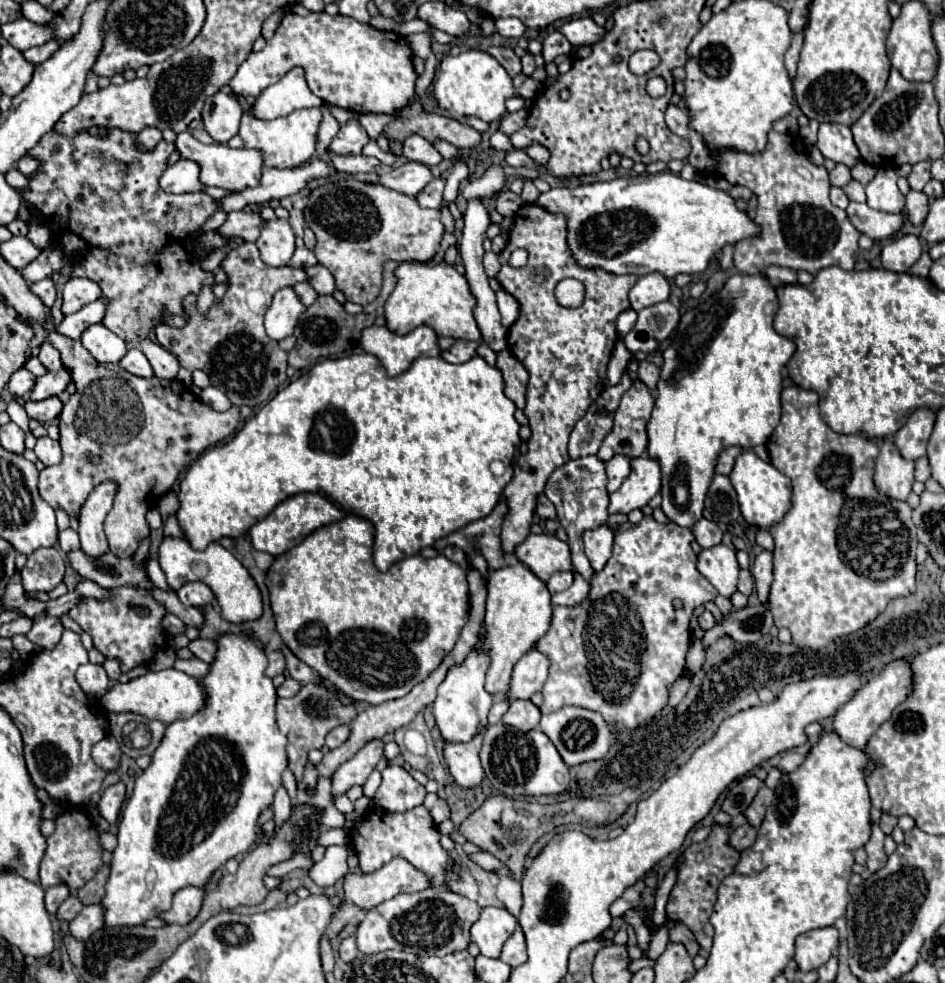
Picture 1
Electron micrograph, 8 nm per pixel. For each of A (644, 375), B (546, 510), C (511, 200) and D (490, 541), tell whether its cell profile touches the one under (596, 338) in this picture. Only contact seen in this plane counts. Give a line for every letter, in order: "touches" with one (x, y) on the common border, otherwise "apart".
A: apart
B: touches (536, 501)
C: touches (518, 209)
D: touches (501, 527)

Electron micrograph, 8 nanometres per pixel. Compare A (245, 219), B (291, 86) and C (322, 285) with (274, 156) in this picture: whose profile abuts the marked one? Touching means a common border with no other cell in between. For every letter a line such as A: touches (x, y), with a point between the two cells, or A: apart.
A: apart
B: touches (282, 116)
C: apart

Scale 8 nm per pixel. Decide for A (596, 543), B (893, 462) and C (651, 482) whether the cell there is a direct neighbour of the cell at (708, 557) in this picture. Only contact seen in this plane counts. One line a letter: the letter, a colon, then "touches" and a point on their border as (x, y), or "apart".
A: apart
B: apart
C: apart

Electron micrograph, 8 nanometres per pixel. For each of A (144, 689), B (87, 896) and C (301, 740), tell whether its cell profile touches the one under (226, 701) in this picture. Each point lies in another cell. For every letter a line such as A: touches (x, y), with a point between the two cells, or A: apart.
A: touches (199, 709)
B: touches (104, 884)
C: touches (281, 733)

